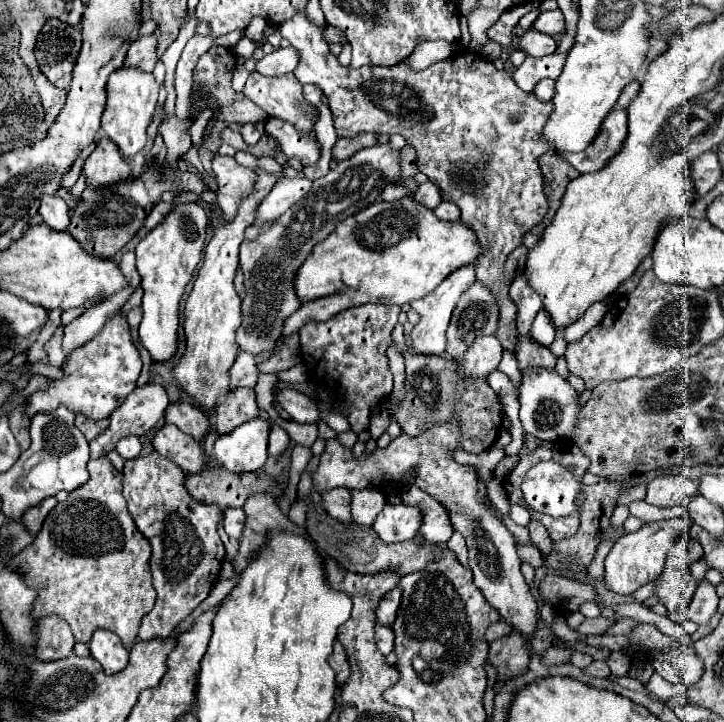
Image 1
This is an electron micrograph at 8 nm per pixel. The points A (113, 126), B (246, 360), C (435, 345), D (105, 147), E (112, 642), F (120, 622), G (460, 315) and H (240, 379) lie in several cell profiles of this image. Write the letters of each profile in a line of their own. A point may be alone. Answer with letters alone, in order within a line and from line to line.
A
B H
C
D
E
F
G

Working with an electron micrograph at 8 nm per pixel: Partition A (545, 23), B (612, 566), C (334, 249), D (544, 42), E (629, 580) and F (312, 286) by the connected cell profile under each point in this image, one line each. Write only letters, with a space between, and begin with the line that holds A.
A
B E
C F
D

